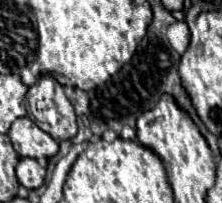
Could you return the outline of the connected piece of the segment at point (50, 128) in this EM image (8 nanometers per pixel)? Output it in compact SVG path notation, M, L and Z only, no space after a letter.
M53 78L53 95L51 95L51 99L55 101L55 107L57 107L57 111L59 111L59 115L61 115L61 119L57 121L57 125L49 125L49 123L45 123L45 121L35 121L35 119L31 117L31 111L29 111L29 97L35 95L35 93L37 93L37 82L29 87L25 97L28 116L38 127L45 127L45 131L47 131L51 137L55 137L57 141L73 139L73 137L77 135L75 111L73 111L73 105L69 103L69 99L67 99L65 95L64 87Z

